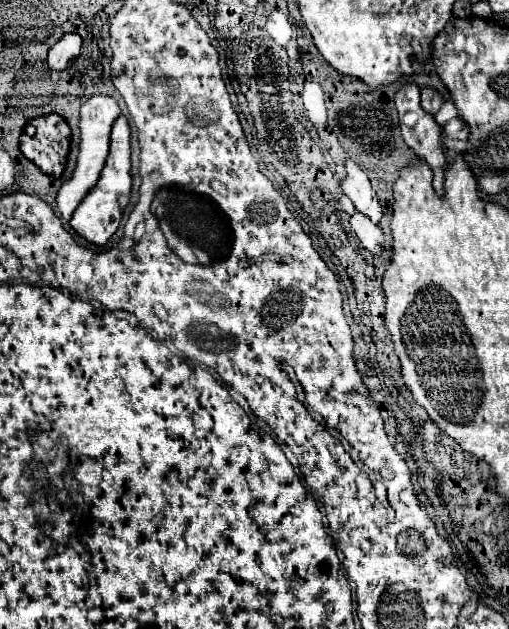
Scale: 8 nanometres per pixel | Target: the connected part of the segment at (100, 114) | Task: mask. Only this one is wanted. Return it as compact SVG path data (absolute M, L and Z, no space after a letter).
M97 94L93 98L89 98L83 106L81 106L81 146L79 146L79 158L77 158L77 168L71 176L71 180L67 180L57 194L57 208L61 212L61 216L65 220L71 220L73 212L77 210L77 206L83 202L85 194L91 192L93 184L97 184L101 170L105 166L105 158L109 154L109 134L111 134L111 126L115 122L115 118L121 116L121 108L119 104L111 98L111 96L103 96Z

